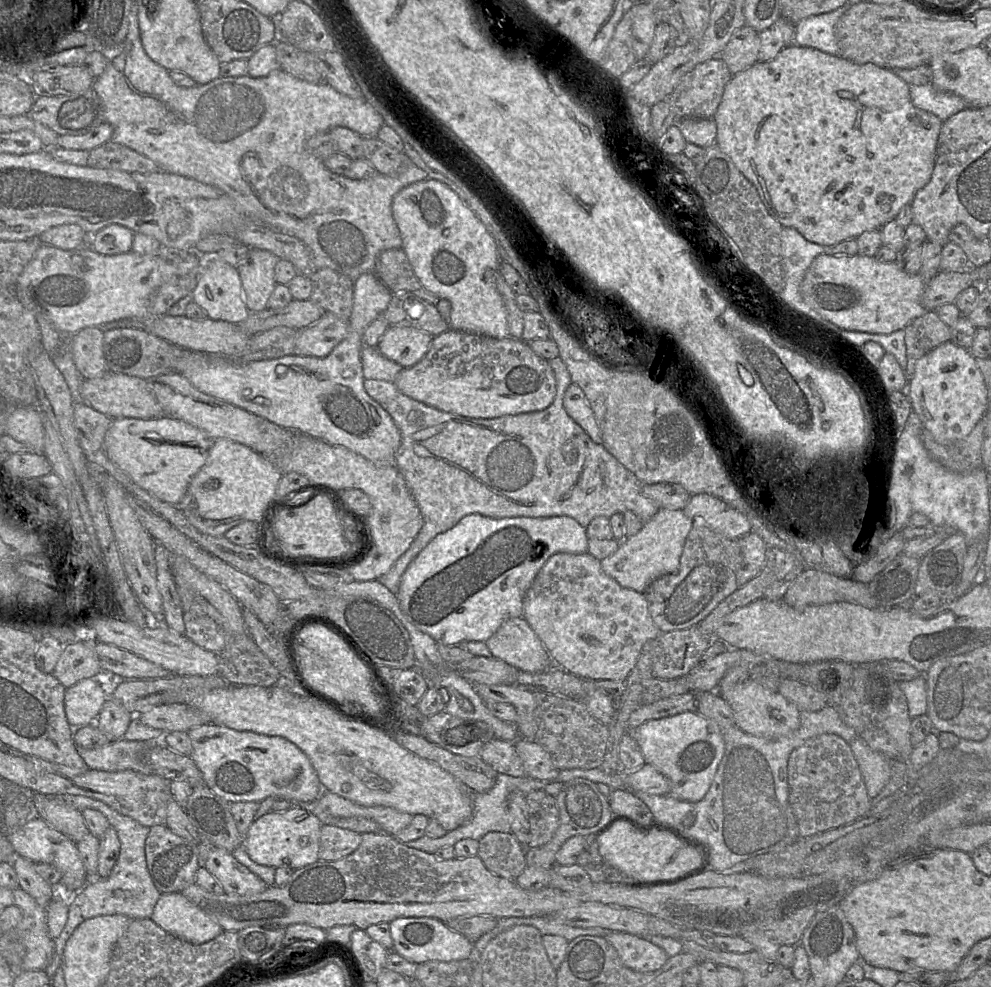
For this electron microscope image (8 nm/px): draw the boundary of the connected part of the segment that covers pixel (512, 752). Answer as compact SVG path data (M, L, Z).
M494 738L482 747L480 757L497 773L513 777L526 776L514 742Z

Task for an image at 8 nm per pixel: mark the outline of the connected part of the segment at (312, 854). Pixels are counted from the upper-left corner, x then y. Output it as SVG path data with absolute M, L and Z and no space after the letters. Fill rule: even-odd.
M300 805L286 811L270 811L254 820L244 845L249 857L256 863L273 868L290 867L293 870L313 864L319 860L320 819Z

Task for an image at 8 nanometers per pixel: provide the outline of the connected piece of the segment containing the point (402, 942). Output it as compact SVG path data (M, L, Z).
M431 917L396 918L390 923L393 950L407 960L419 964L428 961L450 962L473 956L473 943L450 929L445 922Z

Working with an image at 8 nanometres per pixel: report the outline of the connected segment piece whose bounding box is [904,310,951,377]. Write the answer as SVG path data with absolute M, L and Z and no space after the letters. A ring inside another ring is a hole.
M926 311L905 327L907 366L905 374L911 377L916 362L939 345L951 341L951 328L934 311Z

